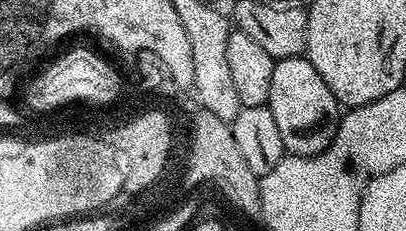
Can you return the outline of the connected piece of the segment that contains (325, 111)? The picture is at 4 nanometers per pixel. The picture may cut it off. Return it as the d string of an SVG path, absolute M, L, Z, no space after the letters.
M281 57L273 67L273 80L269 83L266 104L281 131L281 143L288 154L311 157L329 147L341 118L339 100L329 91L329 83L321 79L317 67L306 57Z

